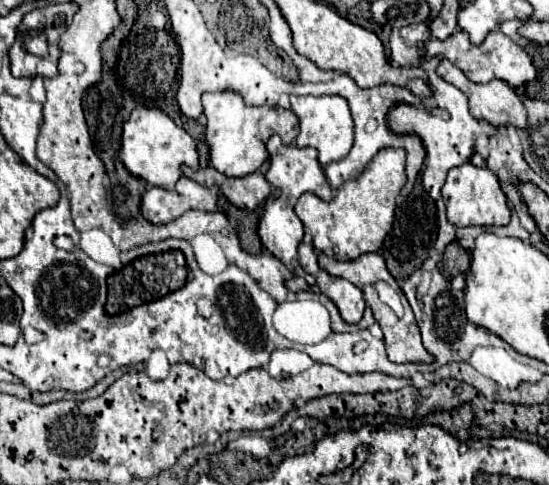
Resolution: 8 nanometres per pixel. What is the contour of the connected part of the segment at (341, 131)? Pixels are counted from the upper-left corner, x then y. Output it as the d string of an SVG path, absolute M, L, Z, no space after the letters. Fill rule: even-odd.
M291 95L291 109L299 117L299 137L295 141L297 147L315 147L319 151L319 163L329 165L333 161L343 159L353 145L353 117L345 97L339 95Z

